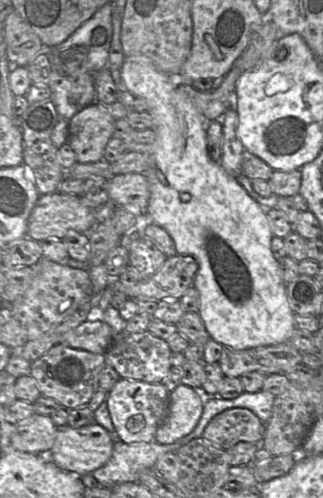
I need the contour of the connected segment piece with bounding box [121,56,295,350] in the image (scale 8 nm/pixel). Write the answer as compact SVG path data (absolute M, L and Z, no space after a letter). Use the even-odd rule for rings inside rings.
M132 56L125 58L122 66L121 76L128 92L134 96L144 99L148 105L156 133L156 140L153 145L151 157L151 167L147 173L143 173L148 178L150 188L150 199L147 209L147 222L152 222L162 227L172 238L177 254L192 256L198 263L198 271L195 275L193 287L199 292L200 310L199 315L211 339L217 341L223 347L234 350L245 350L261 346L270 346L288 341L293 329L294 312L290 307L287 284L282 277L282 270L279 262L274 258L271 251L271 240L273 234L270 228L267 210L255 201L246 190L238 183L237 178L230 177L221 168L219 163L212 161L207 150L207 122L202 113L195 106L193 101L178 88L176 78L160 72L153 63L143 56Z

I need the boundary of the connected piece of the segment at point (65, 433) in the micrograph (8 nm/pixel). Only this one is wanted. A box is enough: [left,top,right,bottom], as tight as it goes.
[48,424,114,476]

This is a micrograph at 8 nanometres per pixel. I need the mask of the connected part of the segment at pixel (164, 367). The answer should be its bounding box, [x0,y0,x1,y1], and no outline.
[105,332,172,384]

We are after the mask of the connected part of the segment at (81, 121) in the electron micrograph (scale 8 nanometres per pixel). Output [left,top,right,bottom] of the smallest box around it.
[68,102,115,164]

